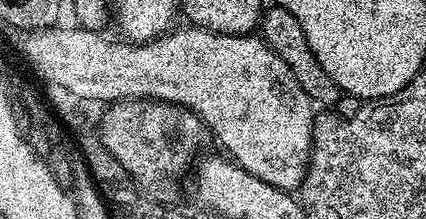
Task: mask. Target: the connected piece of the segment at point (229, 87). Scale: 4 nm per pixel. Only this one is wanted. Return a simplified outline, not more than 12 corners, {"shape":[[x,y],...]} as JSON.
{"shape":[[170,29],[136,44],[30,33],[46,83],[89,104],[186,106],[286,192],[315,103],[264,38]]}

